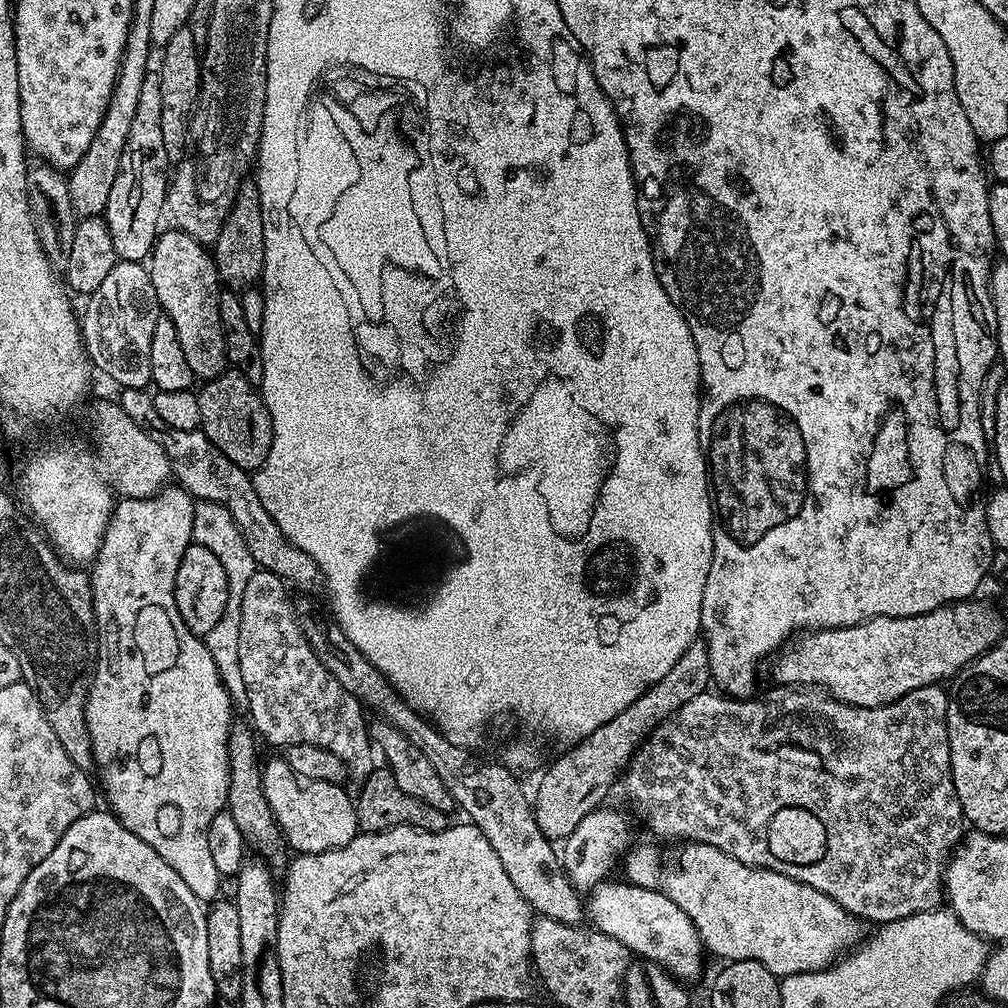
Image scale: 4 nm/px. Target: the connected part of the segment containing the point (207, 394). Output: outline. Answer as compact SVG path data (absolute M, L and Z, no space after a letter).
M229 370L218 378L207 381L201 388L204 389L199 389L198 392L200 397L199 431L204 432L206 438L210 438L210 442L214 442L214 446L218 446L218 450L222 450L222 454L226 454L230 462L234 462L234 466L238 466L243 472L255 473L262 466L262 462L266 462L266 454L270 454L272 445L272 419L257 385L251 384L241 372Z

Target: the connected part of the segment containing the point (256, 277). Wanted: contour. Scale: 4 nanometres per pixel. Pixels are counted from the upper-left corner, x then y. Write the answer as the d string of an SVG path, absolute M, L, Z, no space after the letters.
M246 182L236 196L234 206L214 245L216 269L220 283L228 290L245 290L259 285L264 275L264 231L260 192L255 183Z

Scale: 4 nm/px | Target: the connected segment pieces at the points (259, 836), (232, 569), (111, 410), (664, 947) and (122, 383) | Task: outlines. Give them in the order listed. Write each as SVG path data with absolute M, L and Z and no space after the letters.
M235 725L228 739L228 753L231 760L231 778L228 787L228 803L226 811L232 815L242 830L245 841L252 844L260 852L272 852L276 847L281 847L282 837L280 827L276 825L274 814L270 810L270 802L266 800L265 791L262 790L263 772L262 762L258 760L258 745L255 733L247 726Z
M209 500L199 501L196 507L196 527L194 529L195 543L206 546L218 562L222 562L222 570L226 570L226 586L228 597L226 598L226 610L222 610L222 618L214 625L214 630L203 637L203 642L210 650L210 658L214 658L214 666L218 666L218 674L226 686L226 690L232 696L233 701L240 702L245 699L244 683L242 682L242 666L238 666L238 637L242 631L242 594L246 591L246 585L250 578L258 571L254 562L254 554L250 554L250 546L242 538L230 510L218 502Z
M115 399L94 400L91 401L91 404L93 403L92 409L88 412L88 428L92 431L90 444L109 485L121 497L130 500L134 498L150 498L156 495L161 488L169 483L172 476L172 467L168 461L166 450L162 450L162 446L157 442L153 433L147 432L142 426L138 426L138 422L134 422L134 418L129 418L126 415L126 410L122 410L122 406Z
M629 882L612 883L599 884L591 889L589 896L592 897L587 897L586 914L592 918L595 931L618 938L633 957L654 961L681 982L698 979L704 968L706 949L694 922L690 922L683 910L678 910L678 906L674 906L672 899L659 887L643 889Z
M129 260L119 261L87 300L84 316L82 312L82 331L84 349L88 351L93 369L97 373L105 372L120 388L147 389L152 384L150 342L154 339L154 326L162 315L147 267Z

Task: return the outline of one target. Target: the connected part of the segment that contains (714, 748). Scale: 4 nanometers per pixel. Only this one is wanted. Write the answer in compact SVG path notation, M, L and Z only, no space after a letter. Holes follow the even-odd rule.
M939 683L930 686L922 686L918 690L910 690L910 694L906 694L902 698L898 698L894 702L890 702L886 706L878 706L877 708L859 708L853 704L847 704L841 700L835 700L827 692L815 686L780 686L769 696L764 696L761 700L757 698L733 698L721 694L716 690L707 690L698 694L696 698L691 698L690 702L686 702L681 709L678 709L672 716L666 718L650 735L640 748L633 754L632 760L629 761L628 767L622 776L622 784L628 787L628 792L632 795L632 800L648 815L648 824L660 836L665 836L668 840L680 840L679 842L691 842L694 844L709 844L710 846L718 846L718 850L722 850L726 854L730 854L730 858L738 858L738 862L746 862L755 868L769 868L778 874L786 874L790 878L794 878L798 882L802 882L806 886L814 886L814 890L822 890L822 894L826 894L830 898L834 898L834 902L838 902L838 906L842 906L850 914L860 917L861 921L876 920L877 925L889 924L891 920L901 920L907 916L913 916L919 912L931 912L941 907L942 901L945 899L944 891L944 869L946 867L946 857L950 850L955 849L956 845L961 843L962 837L966 832L966 821L964 811L958 802L958 794L954 790L954 778L950 770L950 738L948 737L948 692L945 691ZM808 816L816 819L816 832L808 832Z

